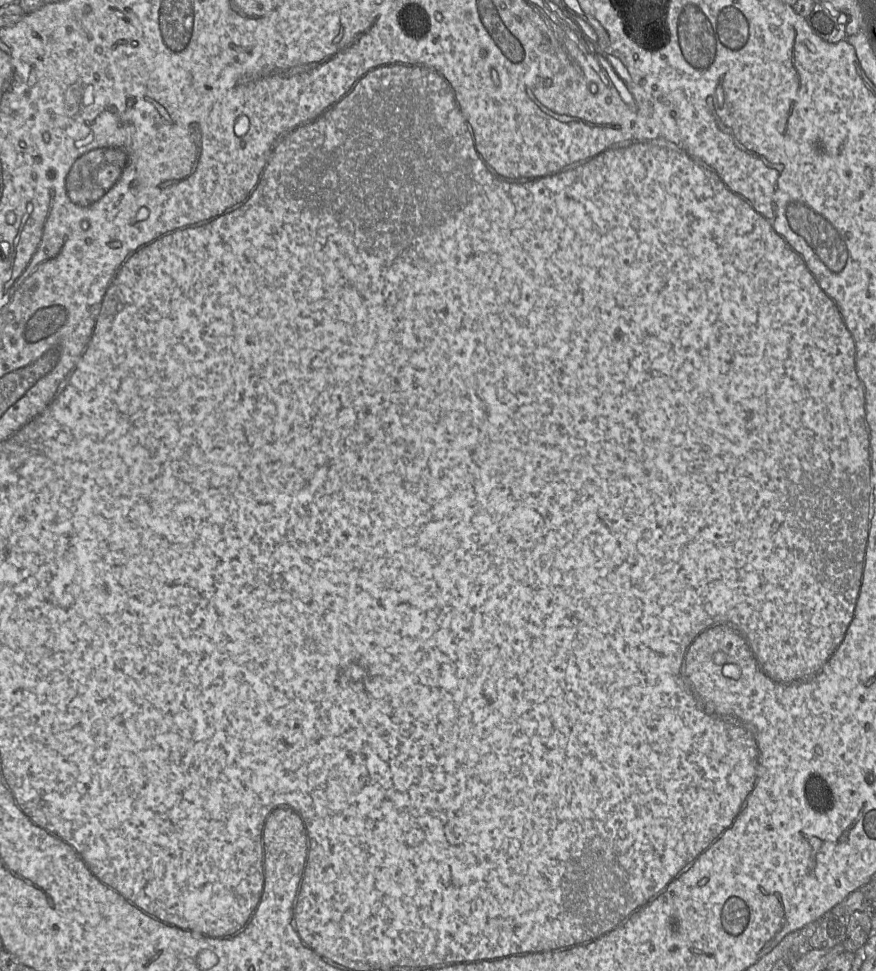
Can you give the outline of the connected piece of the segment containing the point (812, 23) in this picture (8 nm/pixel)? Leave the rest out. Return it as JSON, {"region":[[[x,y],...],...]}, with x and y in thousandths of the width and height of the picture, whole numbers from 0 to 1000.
{"region":[[[934,1],[920,21],[928,33],[945,44],[955,44],[967,37],[963,19]]]}

